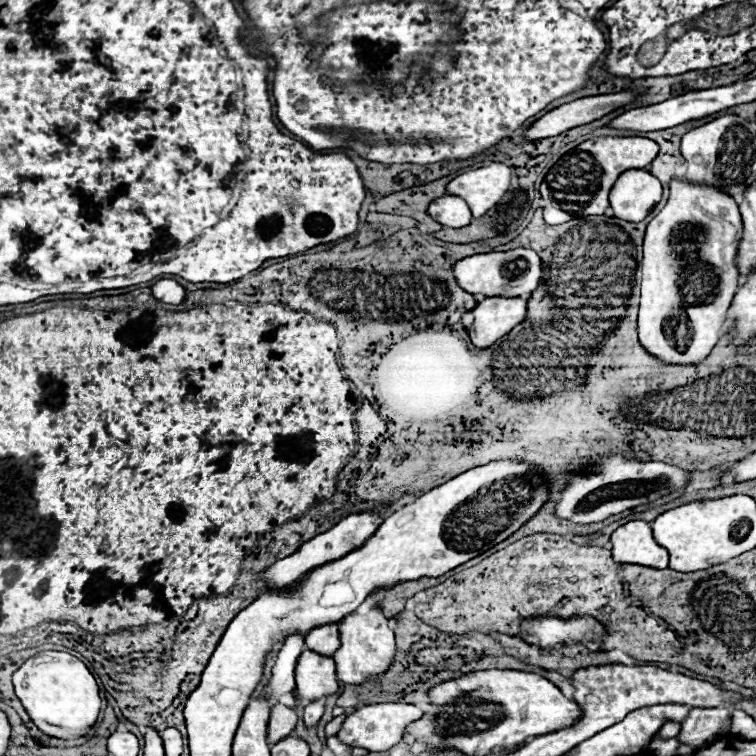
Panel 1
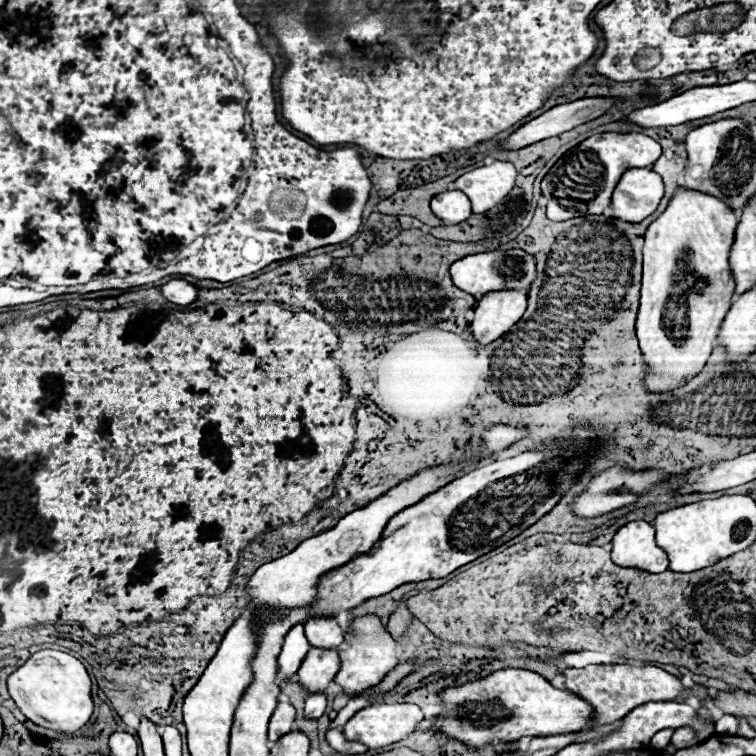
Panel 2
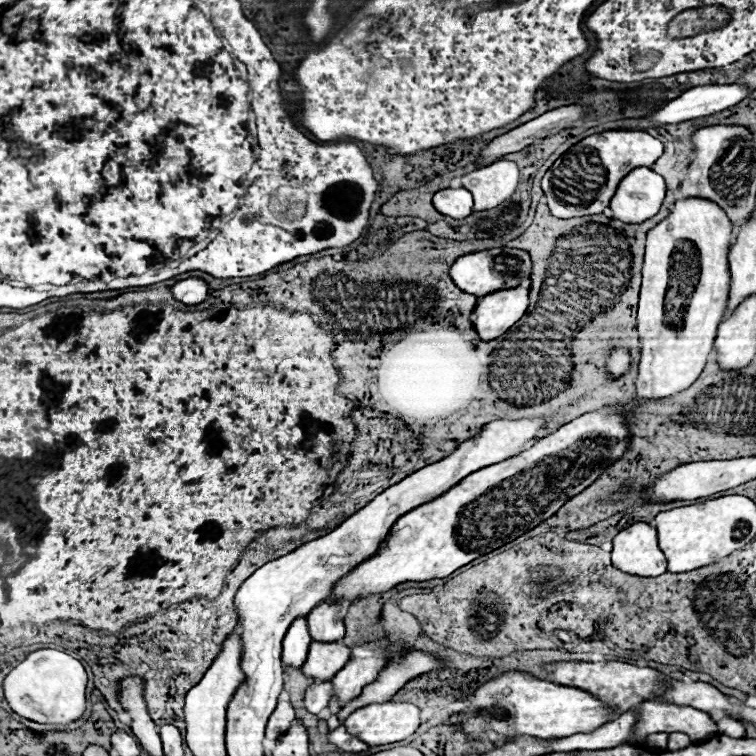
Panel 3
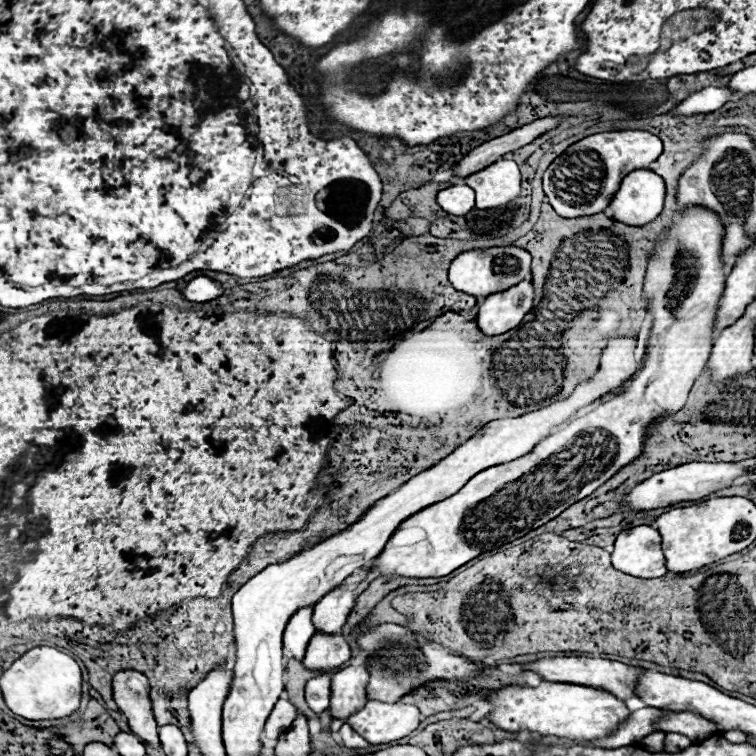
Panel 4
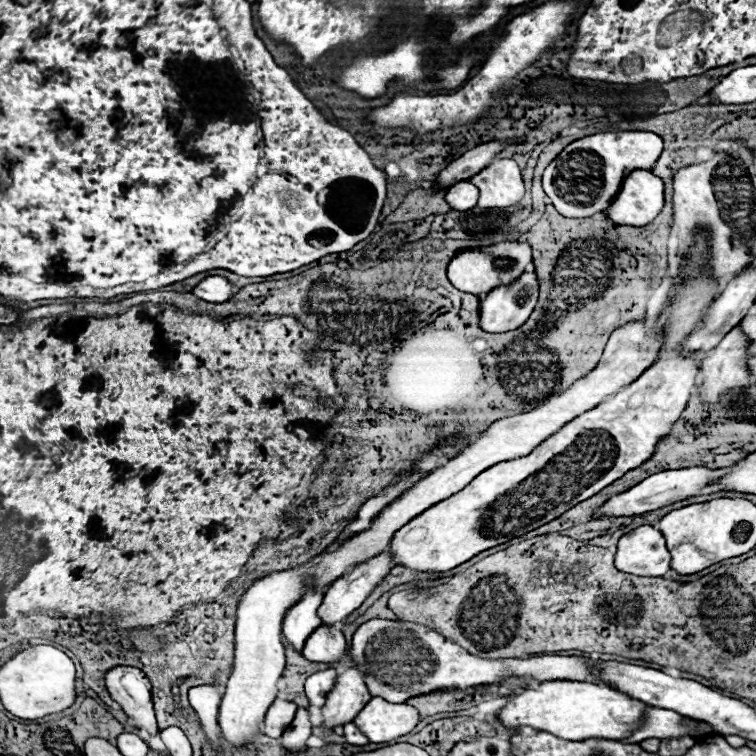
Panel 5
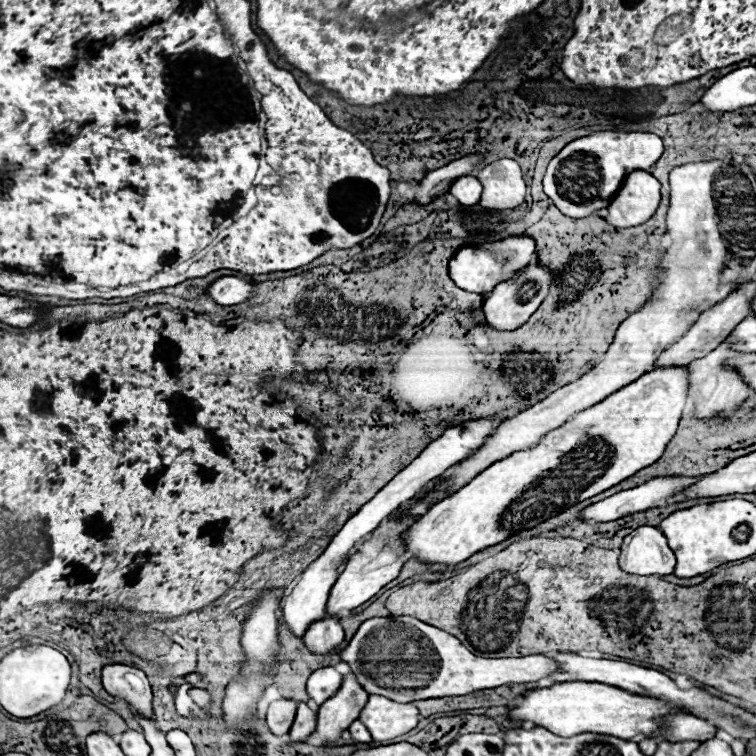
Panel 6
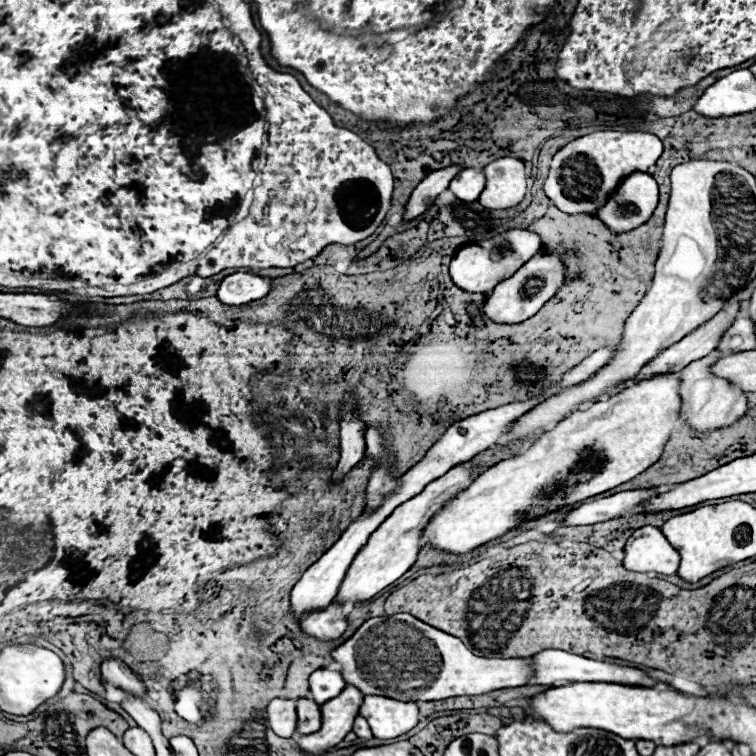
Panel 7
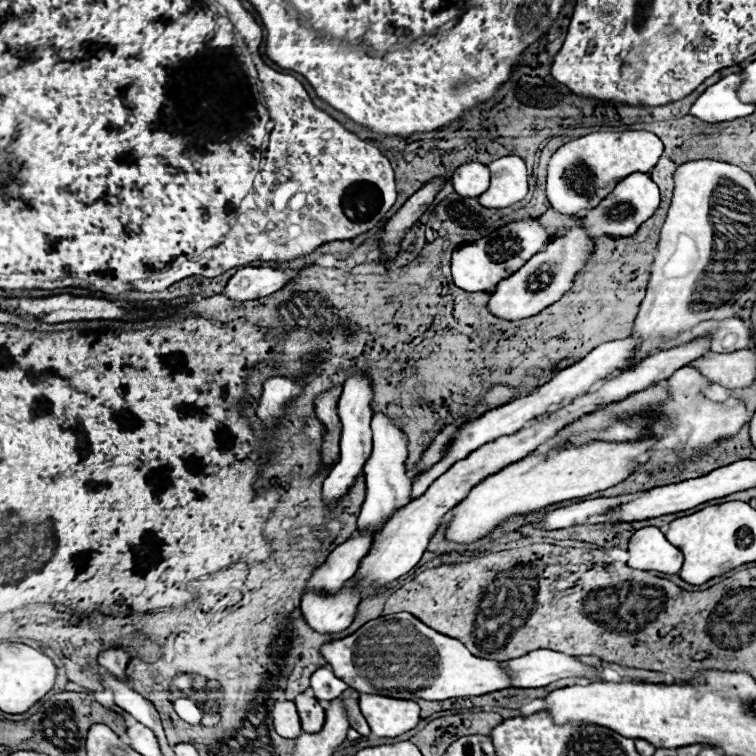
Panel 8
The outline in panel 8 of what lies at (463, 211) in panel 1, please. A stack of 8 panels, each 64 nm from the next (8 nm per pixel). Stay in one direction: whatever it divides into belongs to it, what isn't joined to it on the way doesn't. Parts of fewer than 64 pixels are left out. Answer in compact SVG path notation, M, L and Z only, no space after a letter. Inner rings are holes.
M480 162L464 164L464 166L456 168L454 174L452 174L454 192L460 194L460 196L478 198L488 188L488 180L490 180L488 168Z

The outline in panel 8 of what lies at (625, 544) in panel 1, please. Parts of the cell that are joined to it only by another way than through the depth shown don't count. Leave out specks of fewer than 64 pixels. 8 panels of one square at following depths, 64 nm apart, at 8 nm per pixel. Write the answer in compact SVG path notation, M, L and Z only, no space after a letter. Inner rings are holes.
M644 526L634 532L628 542L628 566L634 570L656 570L678 574L682 568L682 552L672 546L656 526Z

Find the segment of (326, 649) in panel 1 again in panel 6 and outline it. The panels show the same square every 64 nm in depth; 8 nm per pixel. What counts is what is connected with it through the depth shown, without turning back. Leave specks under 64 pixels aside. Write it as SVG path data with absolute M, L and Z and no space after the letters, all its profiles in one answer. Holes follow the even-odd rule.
M412 516L408 520L400 520L400 522L394 522L394 520L388 520L384 524L380 524L372 536L358 548L358 552L354 556L350 556L350 560L346 562L346 568L344 572L338 576L336 584L332 586L330 590L330 596L328 596L328 602L326 602L326 614L328 616L336 616L340 618L342 614L358 608L362 602L366 602L368 598L372 598L380 588L384 588L388 582L392 582L402 564L406 562L404 558L404 546L402 546L402 540L400 540L400 534L412 526L420 516Z

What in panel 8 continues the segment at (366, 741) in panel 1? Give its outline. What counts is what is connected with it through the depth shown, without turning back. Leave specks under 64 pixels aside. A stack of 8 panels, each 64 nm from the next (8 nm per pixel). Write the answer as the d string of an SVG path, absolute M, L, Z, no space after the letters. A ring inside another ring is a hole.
M362 694L360 710L378 738L396 738L420 722L420 706L412 700L396 700L378 694Z

